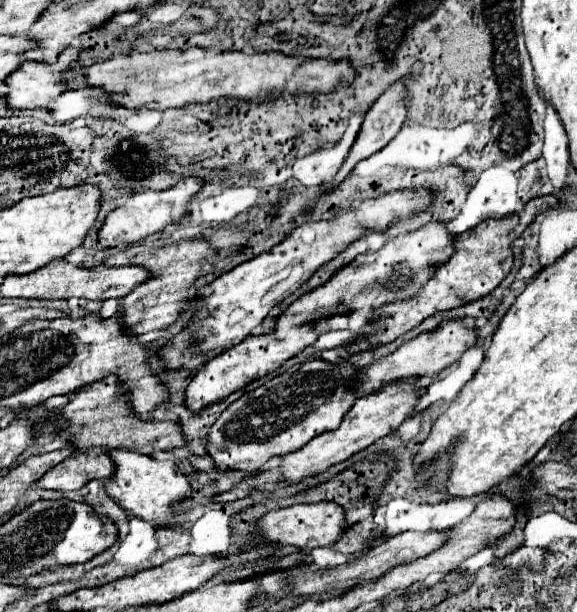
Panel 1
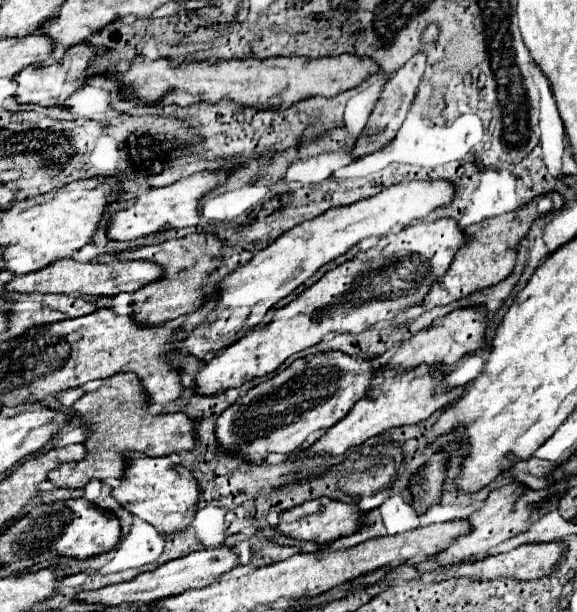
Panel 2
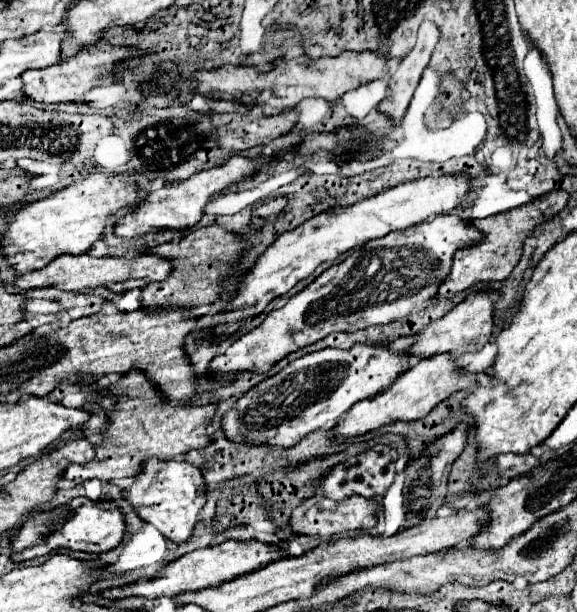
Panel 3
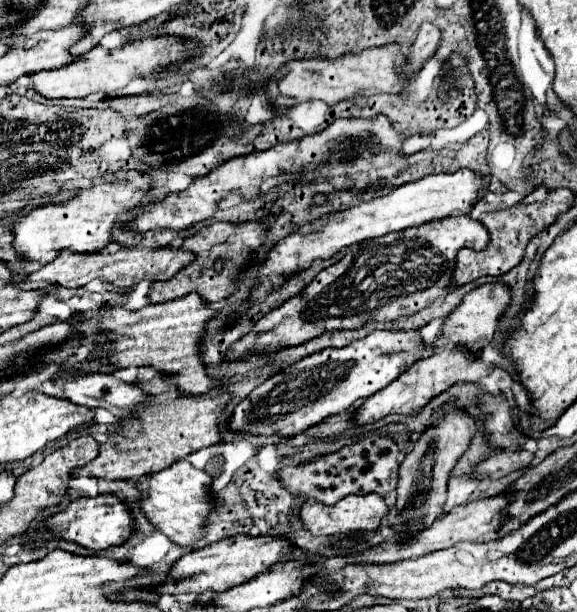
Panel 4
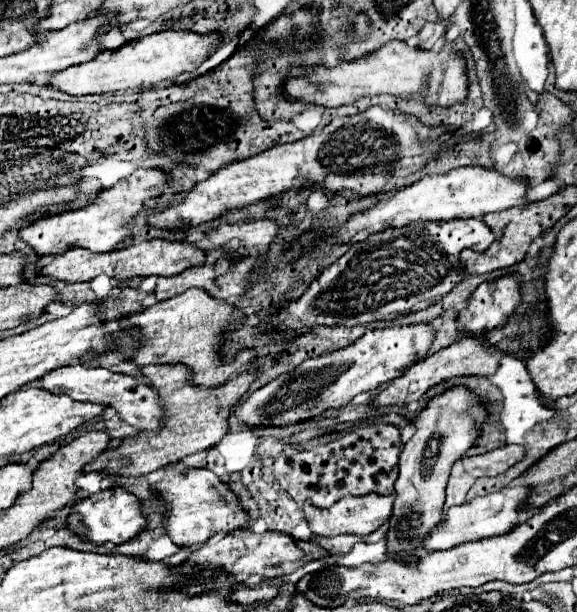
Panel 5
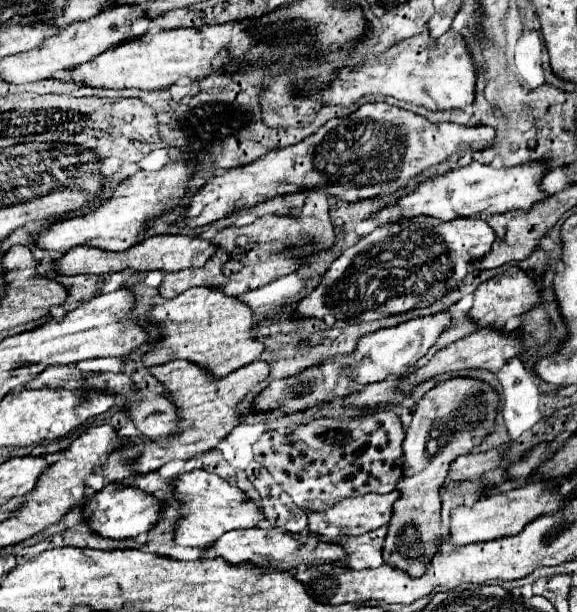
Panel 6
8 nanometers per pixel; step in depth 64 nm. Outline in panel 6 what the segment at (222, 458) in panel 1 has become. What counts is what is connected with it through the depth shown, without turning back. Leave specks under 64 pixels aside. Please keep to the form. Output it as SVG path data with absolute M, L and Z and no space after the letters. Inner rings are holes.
M448 310L430 314L430 316L418 316L412 320L406 320L398 326L384 328L372 334L366 334L356 350L346 356L330 358L326 362L314 364L290 378L274 380L256 400L254 410L280 410L282 414L304 410L312 404L320 404L324 400L332 400L336 396L346 396L348 392L360 390L364 384L384 380L388 376L404 376L414 370L414 364L426 356L426 352L434 346L434 342L440 338L442 332L446 332L452 326L452 314Z

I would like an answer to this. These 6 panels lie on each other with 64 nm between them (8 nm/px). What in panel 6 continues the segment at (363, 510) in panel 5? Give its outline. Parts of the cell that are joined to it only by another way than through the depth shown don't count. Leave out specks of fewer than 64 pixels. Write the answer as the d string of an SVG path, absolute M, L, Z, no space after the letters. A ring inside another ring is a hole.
M392 490L388 494L364 494L364 496L358 496L352 500L344 500L326 512L308 514L308 528L310 528L310 532L324 536L326 540L332 540L340 534L360 536L364 532L370 532L370 530L376 530L376 528L388 524L390 516L392 516L392 504L398 498L400 498L400 490Z

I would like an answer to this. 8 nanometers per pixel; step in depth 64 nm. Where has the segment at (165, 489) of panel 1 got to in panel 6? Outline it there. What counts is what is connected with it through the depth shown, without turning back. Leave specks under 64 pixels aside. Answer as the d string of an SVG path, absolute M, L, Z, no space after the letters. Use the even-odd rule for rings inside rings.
M190 470L176 478L176 498L182 502L178 514L174 542L180 546L202 546L210 548L224 532L238 528L254 528L262 520L262 508L256 506L238 486L228 484L216 474L206 470Z

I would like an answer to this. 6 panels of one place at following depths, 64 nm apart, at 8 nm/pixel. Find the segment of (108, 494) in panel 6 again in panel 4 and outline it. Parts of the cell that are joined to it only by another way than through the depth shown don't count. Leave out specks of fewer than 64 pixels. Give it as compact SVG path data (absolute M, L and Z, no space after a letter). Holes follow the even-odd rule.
M82 496L82 498L72 500L64 512L52 516L46 524L42 524L40 534L44 530L50 530L54 536L72 540L72 542L82 544L90 550L104 550L108 546L124 544L134 534L134 526L136 526L136 522L134 522L132 510L124 500L118 498L114 504L96 504L94 506L94 498Z

